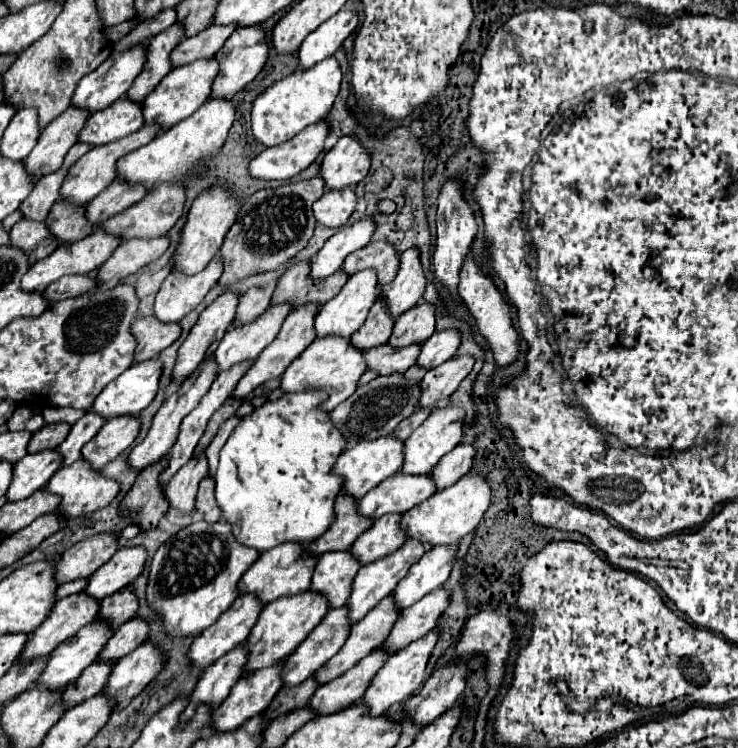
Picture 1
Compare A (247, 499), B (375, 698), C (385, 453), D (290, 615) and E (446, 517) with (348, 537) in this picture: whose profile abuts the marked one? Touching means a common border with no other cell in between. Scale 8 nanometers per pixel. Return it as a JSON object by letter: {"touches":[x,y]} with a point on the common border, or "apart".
{"A":{"touches":[330,523]},"B":"apart","C":{"touches":[349,495]},"D":"apart","E":"apart"}

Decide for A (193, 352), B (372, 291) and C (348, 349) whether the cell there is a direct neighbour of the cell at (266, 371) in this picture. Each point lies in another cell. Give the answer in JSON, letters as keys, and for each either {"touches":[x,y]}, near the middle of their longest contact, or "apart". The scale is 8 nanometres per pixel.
{"A":"apart","B":{"touches":[314,321]},"C":{"touches":[298,355]}}

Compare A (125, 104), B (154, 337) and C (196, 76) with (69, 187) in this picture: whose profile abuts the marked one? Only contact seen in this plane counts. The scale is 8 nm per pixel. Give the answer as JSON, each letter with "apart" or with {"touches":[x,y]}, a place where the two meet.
{"A":{"touches":[119,138]},"B":"apart","C":{"touches":[154,124]}}

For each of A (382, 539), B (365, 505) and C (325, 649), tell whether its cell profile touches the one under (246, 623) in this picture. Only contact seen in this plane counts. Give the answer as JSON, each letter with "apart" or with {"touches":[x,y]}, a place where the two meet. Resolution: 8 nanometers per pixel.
{"A":"apart","B":"apart","C":"apart"}

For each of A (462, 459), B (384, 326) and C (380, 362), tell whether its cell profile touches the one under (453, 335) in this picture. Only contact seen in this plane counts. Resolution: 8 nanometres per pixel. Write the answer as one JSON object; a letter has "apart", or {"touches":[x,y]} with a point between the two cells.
{"A":"apart","B":"apart","C":{"touches":[419,354]}}

